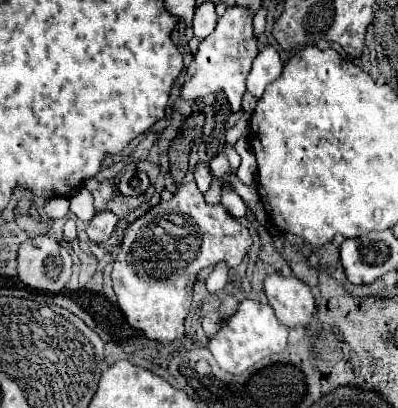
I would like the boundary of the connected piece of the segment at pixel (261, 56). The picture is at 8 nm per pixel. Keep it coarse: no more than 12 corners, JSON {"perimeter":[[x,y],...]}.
{"perimeter":[[273,46],[253,60],[247,90],[261,98],[267,84],[281,76],[283,62]]}

